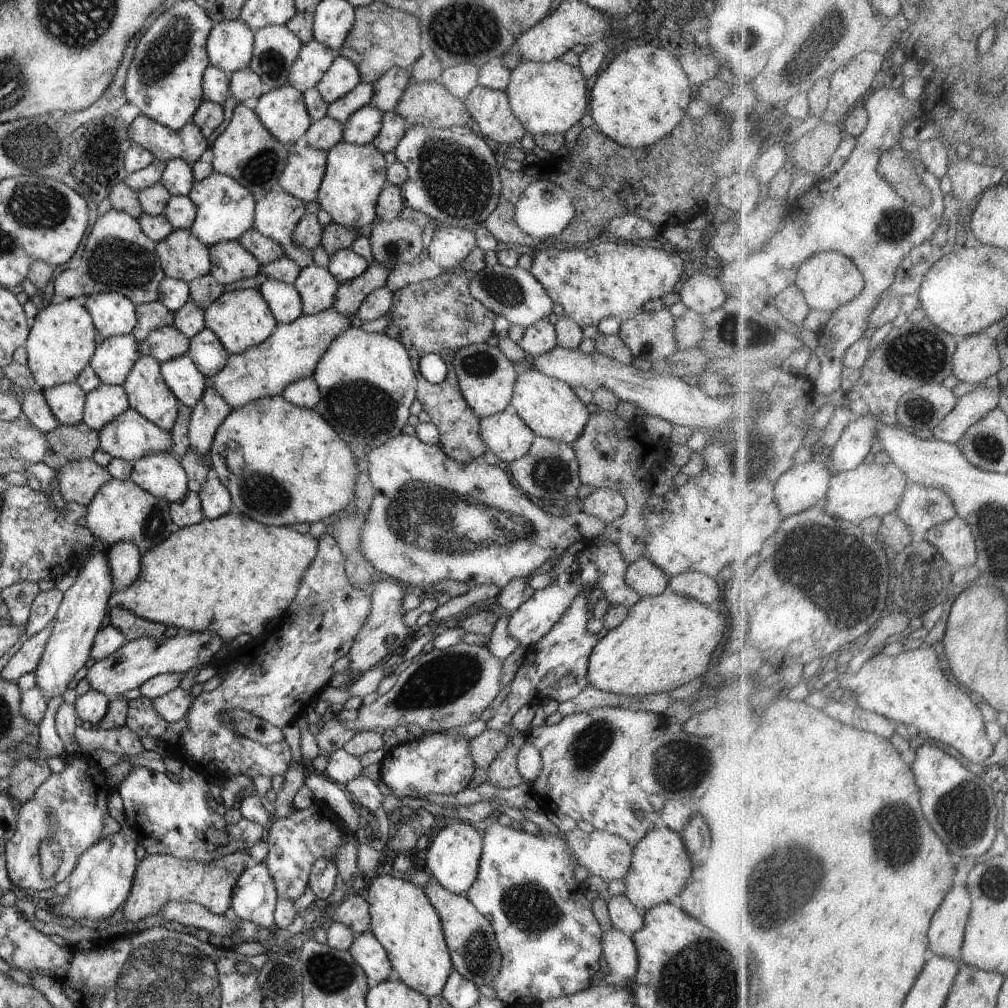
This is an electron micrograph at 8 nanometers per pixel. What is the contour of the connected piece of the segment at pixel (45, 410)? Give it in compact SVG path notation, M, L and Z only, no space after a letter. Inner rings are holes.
M24 391L24 401L22 402L21 410L22 416L26 417L44 434L56 430L61 425L56 420L42 392Z

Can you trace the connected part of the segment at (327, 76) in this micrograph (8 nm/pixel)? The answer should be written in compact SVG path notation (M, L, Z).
M338 56L315 87L329 105L348 94L360 82L356 65L350 59Z

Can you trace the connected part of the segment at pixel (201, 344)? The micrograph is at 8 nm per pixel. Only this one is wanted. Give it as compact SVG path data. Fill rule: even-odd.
M208 327L191 338L188 355L206 377L222 370L230 356L220 339Z

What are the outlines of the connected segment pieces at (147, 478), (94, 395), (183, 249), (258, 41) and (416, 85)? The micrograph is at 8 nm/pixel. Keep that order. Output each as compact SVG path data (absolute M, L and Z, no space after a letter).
M170 452L148 454L134 461L129 480L169 504L182 500L189 491L186 471Z
M102 383L96 390L86 393L83 423L99 432L128 409L130 405L123 385Z
M174 229L164 240L155 243L157 255L161 260L161 267L166 277L180 279L189 283L196 277L207 275L212 268L209 257L209 247L202 244L189 230Z
M286 25L254 29L253 55L249 67L260 77L265 90L286 85L303 42Z
M437 81L411 82L404 89L393 111L407 120L410 126L418 123L435 129L447 129L453 126L462 127L469 124L471 120L471 114L468 112L465 102L450 94L450 91Z

